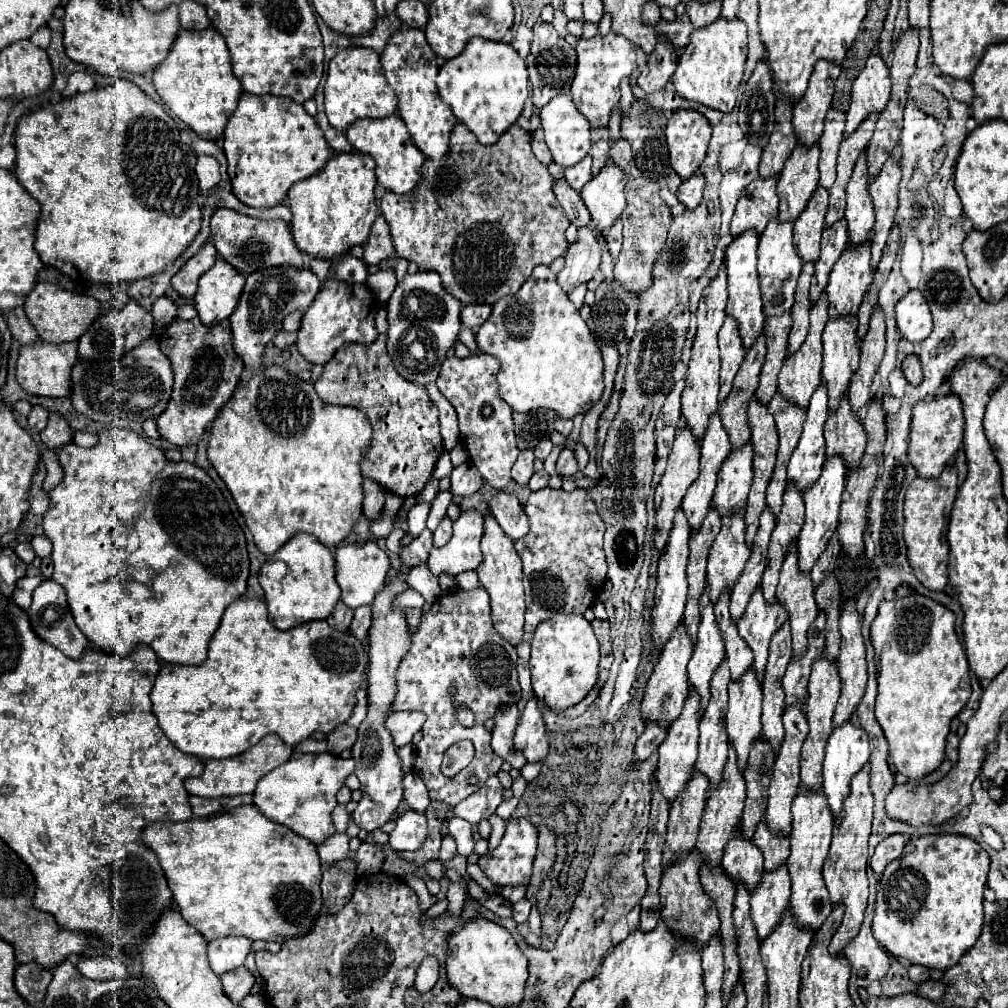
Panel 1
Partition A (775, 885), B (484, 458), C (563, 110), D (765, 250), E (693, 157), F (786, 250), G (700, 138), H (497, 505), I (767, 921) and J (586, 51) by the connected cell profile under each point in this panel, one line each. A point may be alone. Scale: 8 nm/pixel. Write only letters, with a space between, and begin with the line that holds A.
A I
B
C
D F
E G
H
J

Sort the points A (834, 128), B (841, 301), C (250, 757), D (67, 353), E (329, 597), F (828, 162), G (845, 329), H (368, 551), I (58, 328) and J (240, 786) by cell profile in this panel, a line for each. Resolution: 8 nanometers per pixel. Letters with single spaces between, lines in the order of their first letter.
A F
B
C J
D
E
G
H
I

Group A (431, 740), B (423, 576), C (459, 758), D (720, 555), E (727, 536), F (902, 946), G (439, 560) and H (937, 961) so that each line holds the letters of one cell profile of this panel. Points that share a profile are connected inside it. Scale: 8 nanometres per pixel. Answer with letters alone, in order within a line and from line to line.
A
B
C
D E
F H
G

